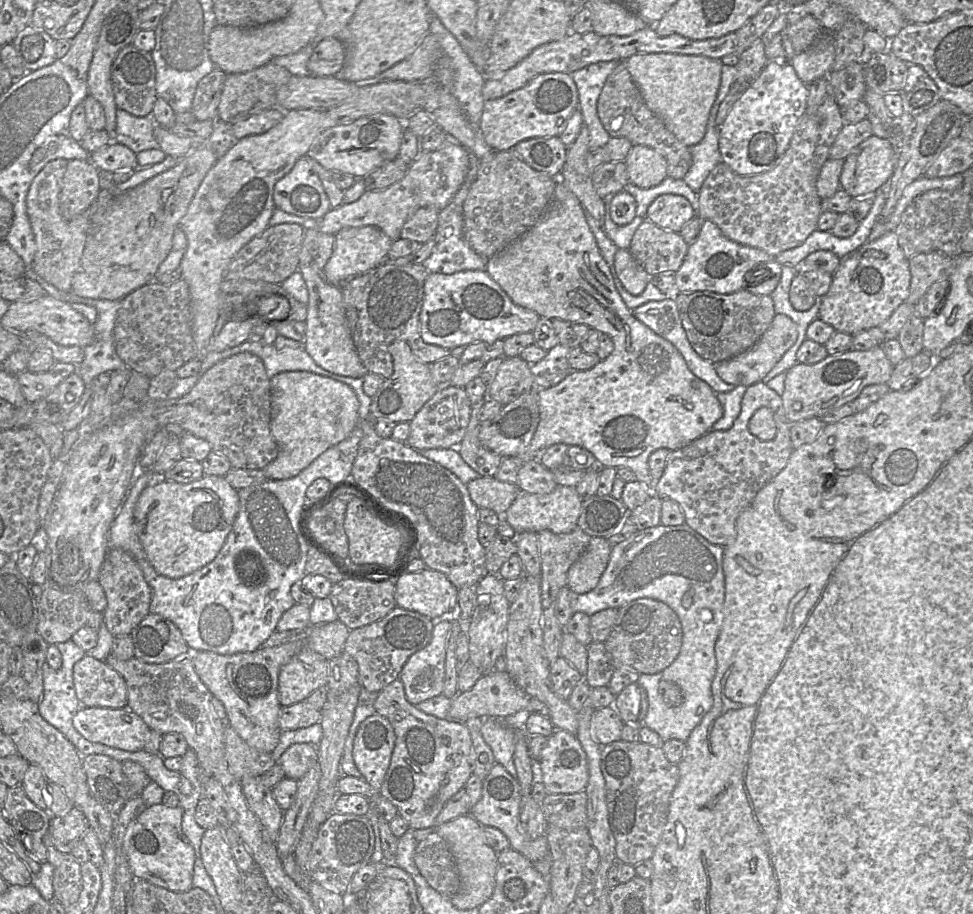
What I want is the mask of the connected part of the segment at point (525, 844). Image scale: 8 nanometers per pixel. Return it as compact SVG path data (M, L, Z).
M495 762L490 773L483 781L482 794L470 813L483 826L499 829L509 840L510 847L523 854L532 863L550 856L550 848L546 835L535 840L529 839L523 831L520 821L521 788L516 778L503 765Z

